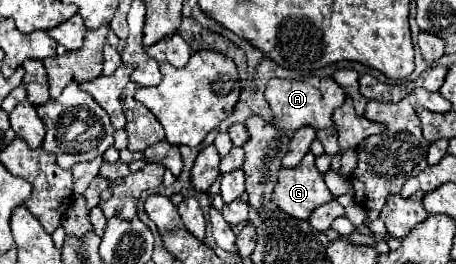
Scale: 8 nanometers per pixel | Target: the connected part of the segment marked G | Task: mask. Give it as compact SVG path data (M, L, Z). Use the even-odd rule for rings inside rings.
M310 153L310 167L304 163L290 169L282 167L272 193L274 203L296 219L308 219L318 205L334 199L324 183L322 173L316 169L314 159L316 157Z

